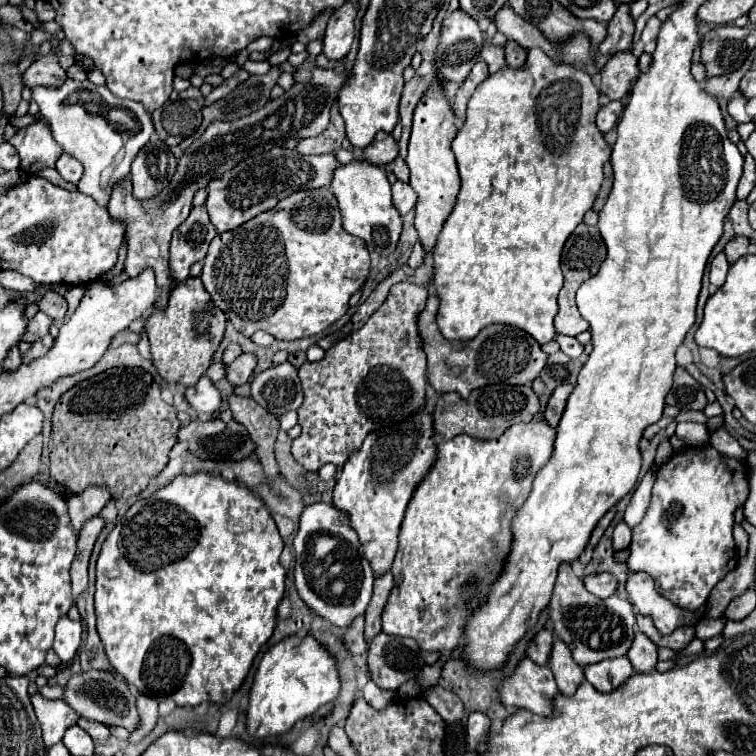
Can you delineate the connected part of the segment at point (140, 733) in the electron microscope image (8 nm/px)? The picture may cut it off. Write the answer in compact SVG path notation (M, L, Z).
M139 696L137 712L141 716L141 728L137 728L137 732L131 732L129 742L139 742L143 736L147 736L153 730L155 722L157 722L157 700L153 700L149 696Z

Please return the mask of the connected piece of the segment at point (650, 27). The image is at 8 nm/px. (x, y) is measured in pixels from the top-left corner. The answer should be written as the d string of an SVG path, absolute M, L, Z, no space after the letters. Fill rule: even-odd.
M649 18L649 22L645 24L643 28L643 34L641 34L641 42L643 42L643 48L647 54L653 54L653 48L655 48L655 40L657 40L657 34L659 34L659 28L661 28L661 20L659 18Z

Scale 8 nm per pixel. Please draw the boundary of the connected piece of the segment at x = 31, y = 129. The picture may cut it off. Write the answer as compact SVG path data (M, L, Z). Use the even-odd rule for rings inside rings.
M41 120L21 128L9 142L21 156L19 168L31 174L37 174L43 168L53 168L55 160L61 156L61 148L57 148L53 136L49 136L49 126Z

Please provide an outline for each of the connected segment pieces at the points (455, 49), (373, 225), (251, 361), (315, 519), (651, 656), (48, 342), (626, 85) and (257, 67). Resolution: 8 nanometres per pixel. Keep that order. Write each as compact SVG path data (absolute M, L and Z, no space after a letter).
M461 8L443 20L441 44L437 48L437 72L447 82L463 82L479 56L483 34L477 22Z
M363 158L353 160L349 164L339 164L333 170L329 188L339 202L339 210L343 216L343 228L349 234L359 236L361 240L365 240L367 246L373 246L373 250L381 252L383 256L395 250L399 234L401 234L401 216L391 204L391 184L383 168Z
M241 354L231 364L225 364L225 378L233 386L241 386L241 384L249 382L255 366L257 366L255 354Z
M325 502L309 504L303 508L299 518L299 530L293 538L295 548L295 586L301 600L329 620L337 628L345 628L349 620L365 614L373 594L373 572L361 552L357 534L349 530L347 516L335 506Z
M637 632L627 652L627 658L631 660L635 672L651 672L657 664L657 646L645 634Z
M43 336L43 338L37 340L37 342L31 346L31 350L23 356L23 364L31 364L33 360L45 356L45 354L51 350L51 346L53 346L53 338L51 338L51 336Z
M617 52L601 68L601 94L609 100L621 100L633 86L633 80L639 76L637 58L631 52Z
M247 60L242 66L242 69L248 71L251 75L263 75L266 74L270 69L271 66L268 61L251 61Z

